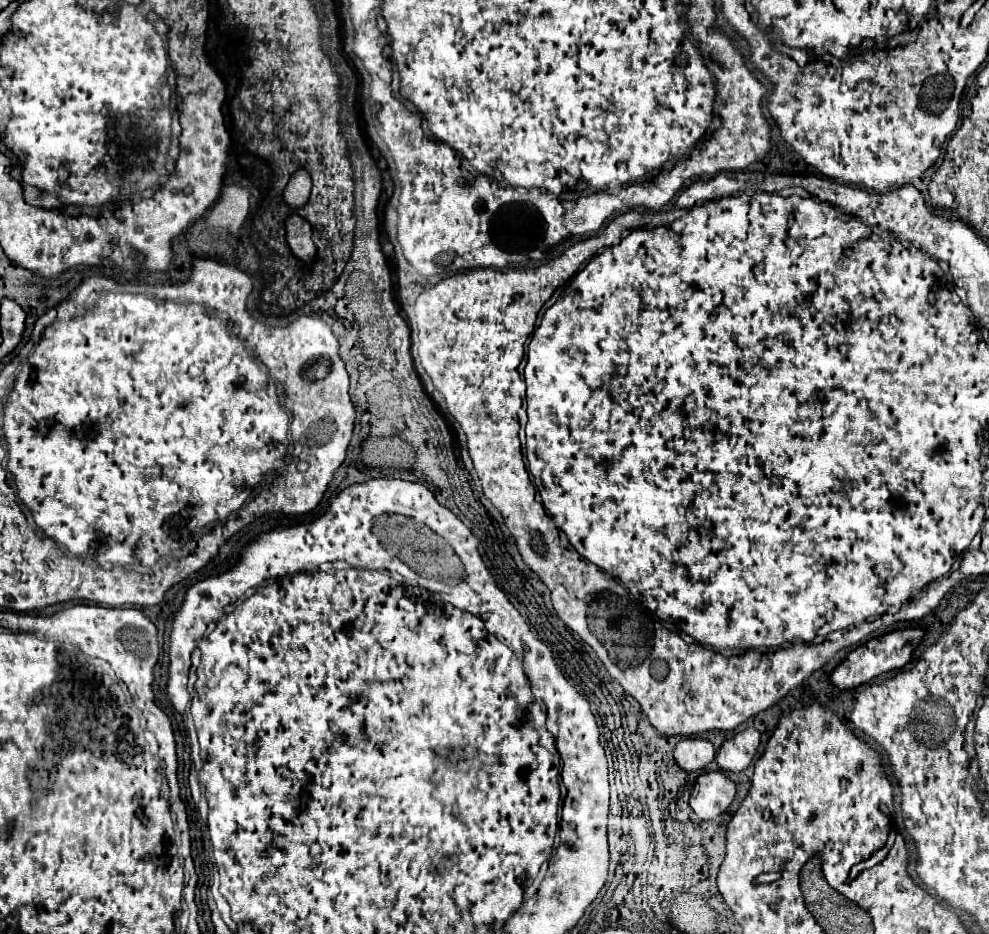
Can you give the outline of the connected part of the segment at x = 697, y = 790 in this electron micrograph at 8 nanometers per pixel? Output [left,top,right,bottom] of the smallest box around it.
[690,772,736,820]

